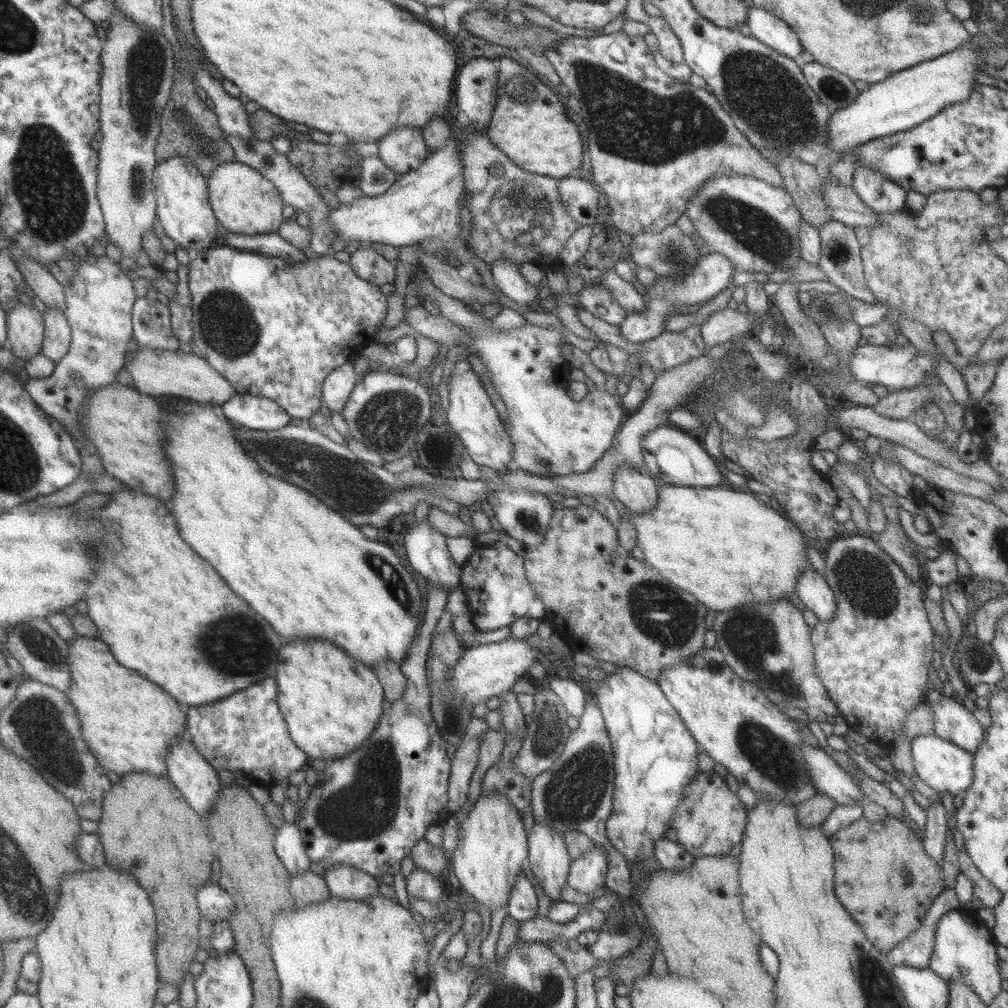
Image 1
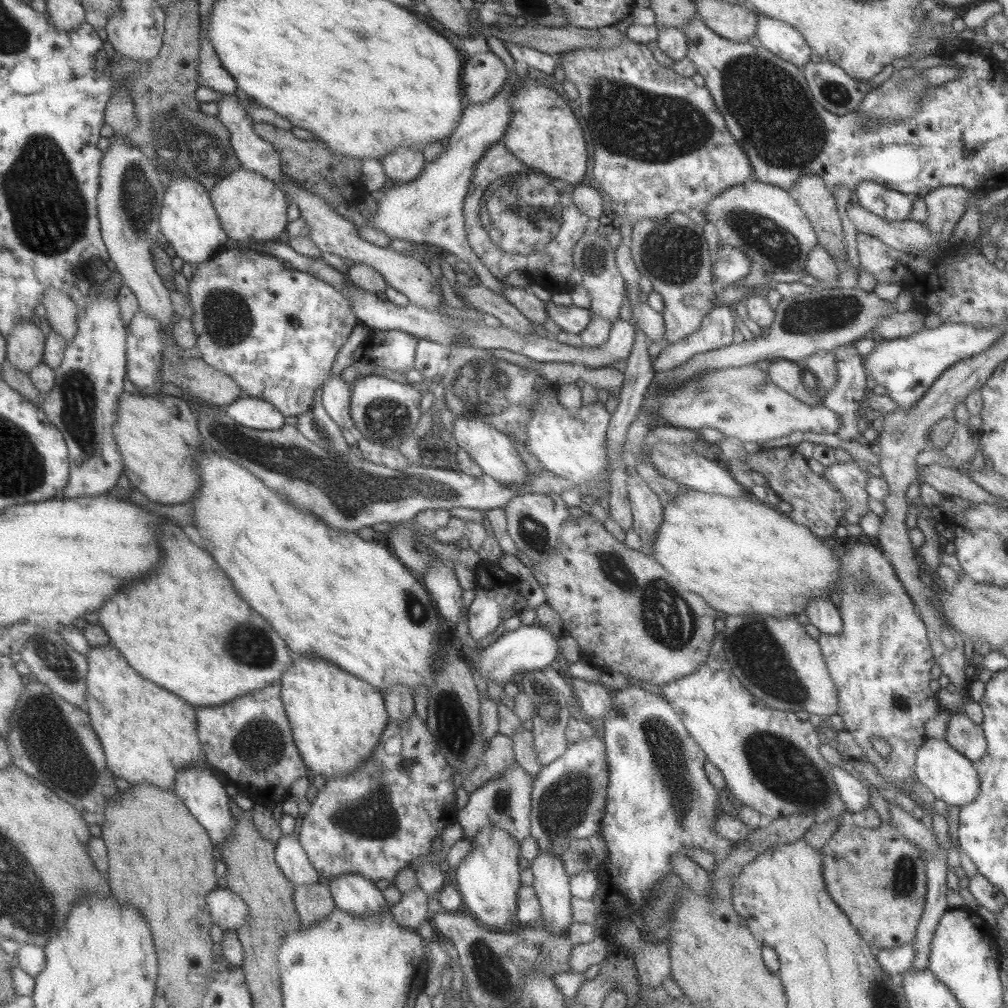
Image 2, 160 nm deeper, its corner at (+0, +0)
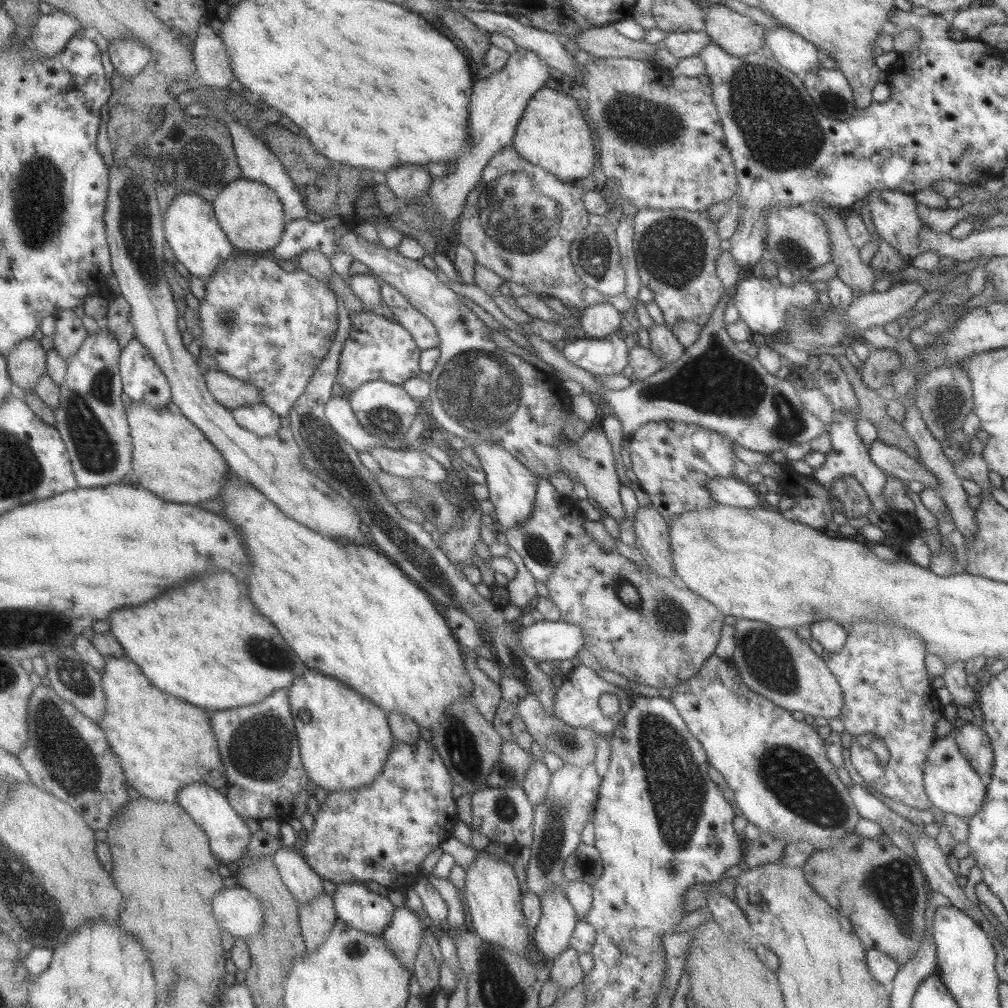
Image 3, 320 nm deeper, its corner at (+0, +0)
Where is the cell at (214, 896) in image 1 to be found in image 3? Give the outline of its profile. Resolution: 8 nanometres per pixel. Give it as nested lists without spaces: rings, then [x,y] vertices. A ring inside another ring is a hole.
[[[236,886],[235,888],[227,888],[227,890],[217,892],[213,896],[211,908],[213,908],[213,916],[215,916],[217,924],[221,926],[220,930],[228,932],[234,939],[245,940],[249,939],[253,934],[262,932],[263,908],[261,908],[261,902],[244,888]]]

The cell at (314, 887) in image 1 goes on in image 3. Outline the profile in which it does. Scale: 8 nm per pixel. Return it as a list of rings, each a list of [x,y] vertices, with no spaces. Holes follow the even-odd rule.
[[[325,893],[299,906],[298,924],[306,953],[311,955],[323,945],[336,920],[333,899]]]

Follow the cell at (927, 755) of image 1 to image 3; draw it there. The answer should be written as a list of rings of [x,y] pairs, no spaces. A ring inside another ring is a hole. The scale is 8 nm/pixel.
[[[949,731],[945,736],[934,740],[924,762],[922,779],[929,802],[944,813],[969,818],[982,807],[986,784],[979,778],[977,772],[969,766],[969,761],[961,754],[953,732]]]

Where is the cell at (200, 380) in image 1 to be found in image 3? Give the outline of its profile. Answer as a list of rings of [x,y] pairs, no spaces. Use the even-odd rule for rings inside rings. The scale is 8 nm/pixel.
[[[207,368],[203,376],[211,397],[225,409],[262,403],[260,390],[254,384],[233,378],[215,368]]]

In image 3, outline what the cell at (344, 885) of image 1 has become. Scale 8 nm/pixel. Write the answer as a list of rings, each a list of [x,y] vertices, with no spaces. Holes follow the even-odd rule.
[[[361,882],[336,883],[332,896],[336,918],[343,920],[349,927],[365,934],[380,934],[393,917],[393,904],[388,898],[370,892]]]

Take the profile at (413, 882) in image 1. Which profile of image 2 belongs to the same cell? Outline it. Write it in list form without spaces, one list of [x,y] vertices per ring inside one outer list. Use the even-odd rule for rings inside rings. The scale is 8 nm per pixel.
[[[416,886],[411,892],[401,894],[401,899],[394,906],[389,906],[393,921],[401,928],[417,930],[429,920],[427,914],[427,895]]]

